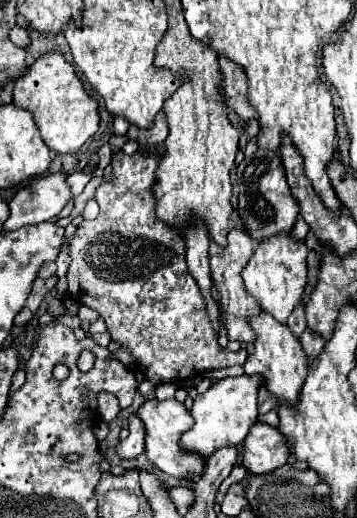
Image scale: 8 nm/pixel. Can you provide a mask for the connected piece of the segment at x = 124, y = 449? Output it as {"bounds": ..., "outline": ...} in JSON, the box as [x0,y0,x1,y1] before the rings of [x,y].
{"bounds":[116,412,146,460],"outline":[[[132,412],[128,416],[128,428],[130,428],[128,438],[124,442],[120,442],[118,448],[116,448],[116,452],[118,452],[118,456],[122,460],[138,458],[142,454],[142,450],[144,450],[144,436],[146,436],[146,432],[144,432],[144,424],[136,416],[136,412]]]}

